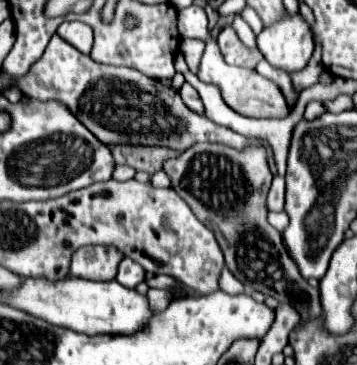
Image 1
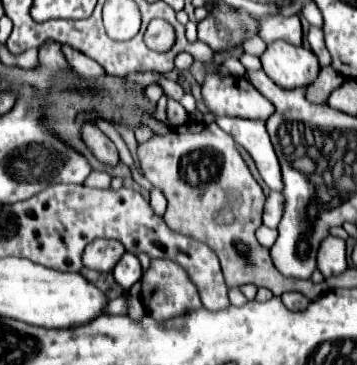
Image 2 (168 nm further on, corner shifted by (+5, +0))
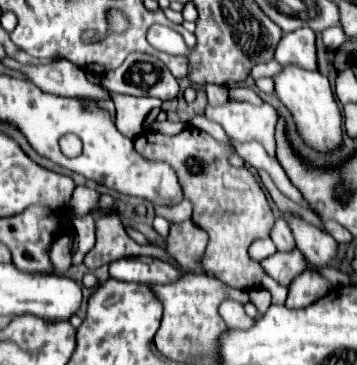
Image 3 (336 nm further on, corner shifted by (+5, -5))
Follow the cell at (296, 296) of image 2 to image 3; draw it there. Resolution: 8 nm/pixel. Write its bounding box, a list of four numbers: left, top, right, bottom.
[285,270,331,308]

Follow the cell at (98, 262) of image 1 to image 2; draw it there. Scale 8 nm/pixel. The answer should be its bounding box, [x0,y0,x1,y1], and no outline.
[83,239,125,271]

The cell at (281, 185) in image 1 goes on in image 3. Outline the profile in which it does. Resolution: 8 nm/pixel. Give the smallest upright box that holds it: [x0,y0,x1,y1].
[271,216,295,250]

